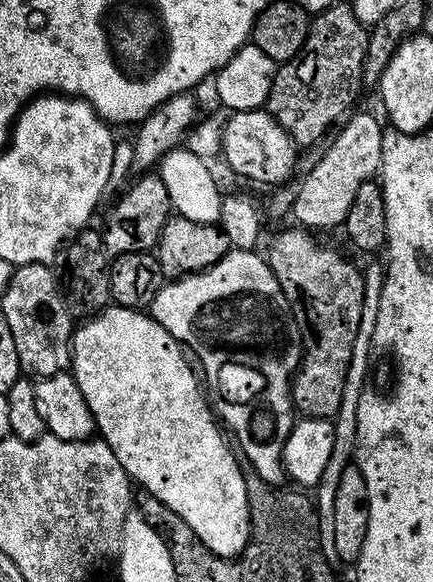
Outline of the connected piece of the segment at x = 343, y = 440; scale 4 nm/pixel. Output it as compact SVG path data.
M359 329L358 336L355 337L355 347L352 349L351 365L348 366L347 379L344 381L343 400L340 401L340 409L333 419L333 432L335 433L334 448L331 449L330 460L323 469L323 474L317 482L315 488L314 504L317 509L317 520L319 521L319 537L321 552L330 563L338 560L335 553L335 492L342 477L343 469L350 466L357 444L358 427L358 405L362 393L366 390L367 371L369 369L369 353L373 351L374 333L365 333L365 329Z

